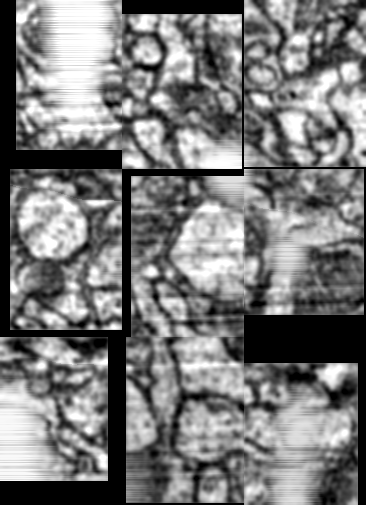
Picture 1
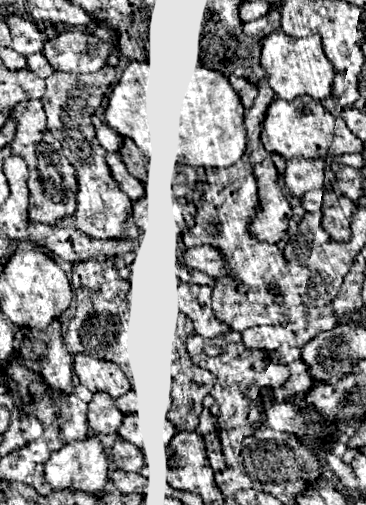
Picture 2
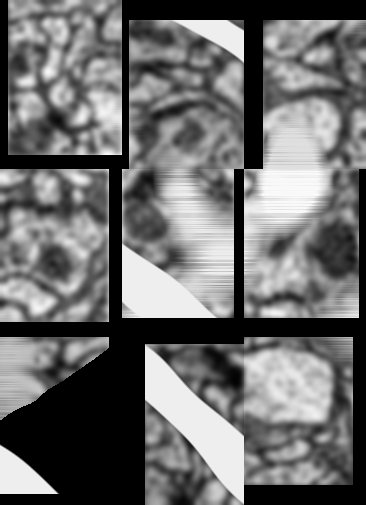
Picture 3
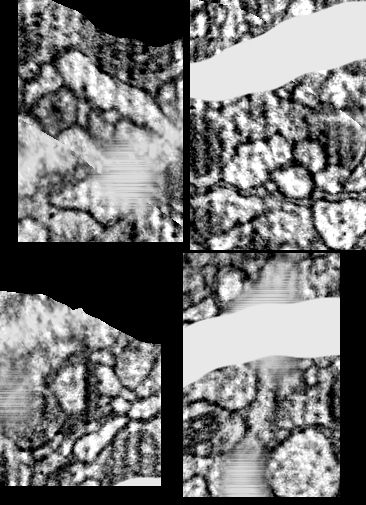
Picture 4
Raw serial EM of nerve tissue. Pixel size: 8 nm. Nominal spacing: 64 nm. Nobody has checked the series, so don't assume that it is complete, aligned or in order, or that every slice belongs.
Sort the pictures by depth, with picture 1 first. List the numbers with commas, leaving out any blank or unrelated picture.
1, 3, 2, 4

